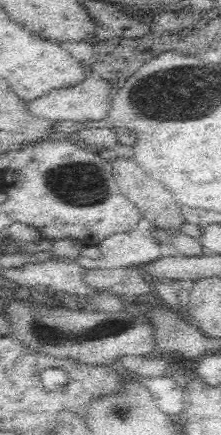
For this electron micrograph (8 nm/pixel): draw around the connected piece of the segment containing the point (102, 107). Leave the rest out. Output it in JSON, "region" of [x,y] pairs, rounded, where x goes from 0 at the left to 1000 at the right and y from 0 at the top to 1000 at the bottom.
{"region":[[[389,177],[312,200],[235,205],[208,211],[190,225],[118,234],[109,248],[145,267],[199,271],[226,280],[267,276],[321,276],[326,280],[425,280],[471,276],[507,253],[511,211],[484,184],[452,177]]]}

